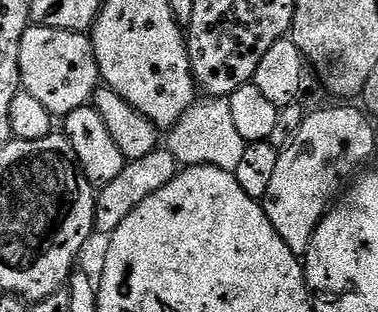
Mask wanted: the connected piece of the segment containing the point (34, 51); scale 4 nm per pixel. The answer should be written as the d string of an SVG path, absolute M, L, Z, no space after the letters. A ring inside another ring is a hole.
M31 25L20 41L22 90L32 93L44 109L55 117L65 117L72 109L87 106L100 86L98 62L89 34Z

